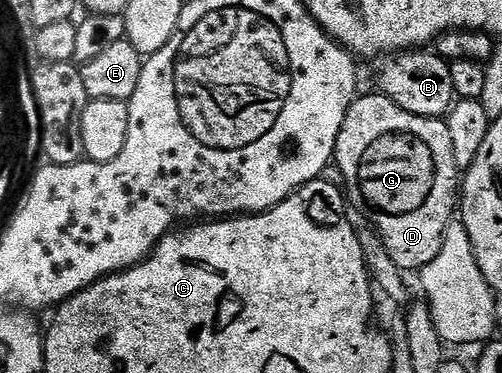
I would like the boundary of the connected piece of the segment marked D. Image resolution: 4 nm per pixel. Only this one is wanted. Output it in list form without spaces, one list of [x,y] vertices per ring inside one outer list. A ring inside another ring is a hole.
[[[380,92],[364,94],[362,93],[354,98],[351,108],[343,120],[343,128],[339,128],[335,170],[337,166],[338,172],[341,173],[342,179],[340,178],[340,181],[347,191],[348,205],[360,217],[365,218],[372,224],[387,248],[387,256],[391,256],[391,260],[395,260],[395,264],[402,272],[410,272],[409,270],[419,272],[427,264],[431,264],[431,260],[435,260],[435,256],[439,256],[443,236],[447,232],[449,223],[454,221],[455,207],[459,202],[459,171],[455,164],[455,152],[451,152],[451,132],[445,121],[440,118],[415,116],[411,112],[396,106],[390,98],[385,97]],[[393,130],[415,132],[417,136],[421,136],[429,144],[431,152],[437,158],[437,180],[435,180],[435,184],[439,184],[439,190],[435,190],[437,194],[429,194],[427,204],[423,208],[419,208],[419,212],[411,212],[411,214],[405,214],[401,218],[399,216],[375,218],[369,212],[363,212],[363,208],[359,208],[357,188],[355,188],[355,182],[353,182],[355,170],[357,170],[357,162],[359,162],[361,154],[371,144],[371,140],[375,140],[383,132],[393,132]]]

